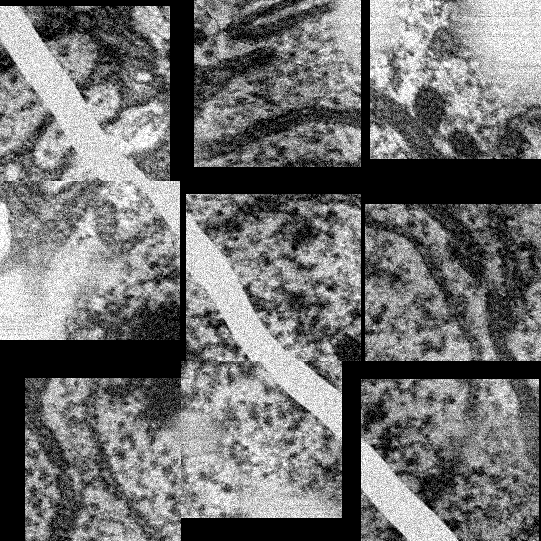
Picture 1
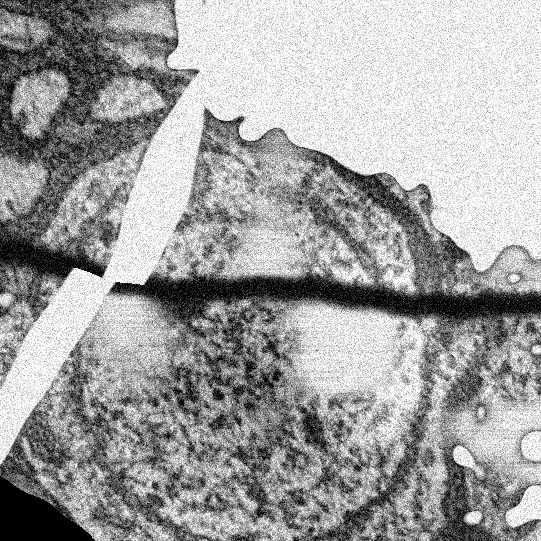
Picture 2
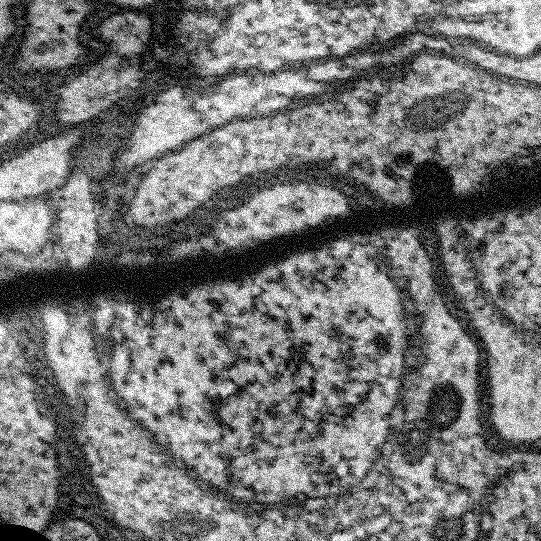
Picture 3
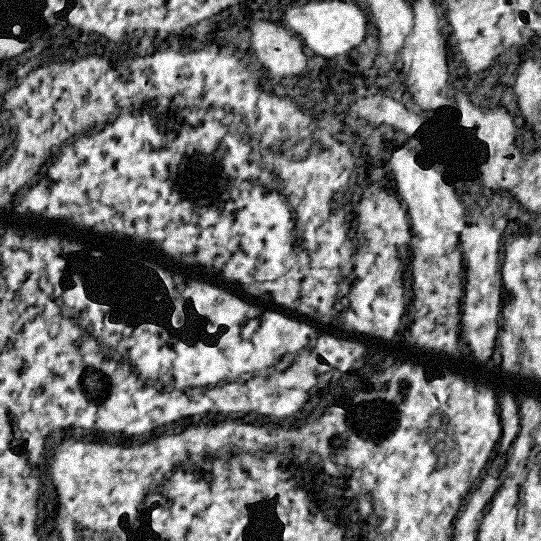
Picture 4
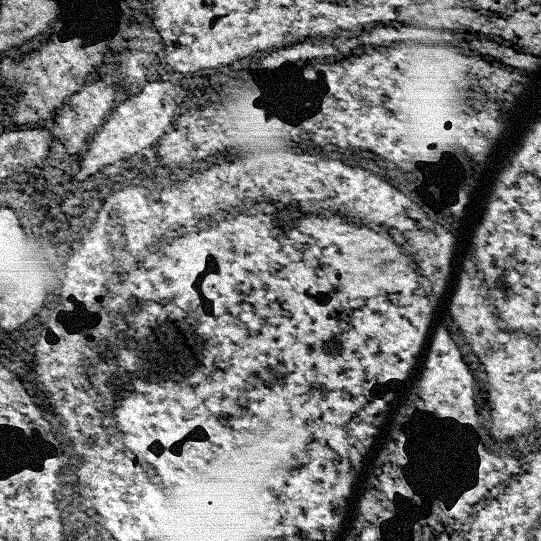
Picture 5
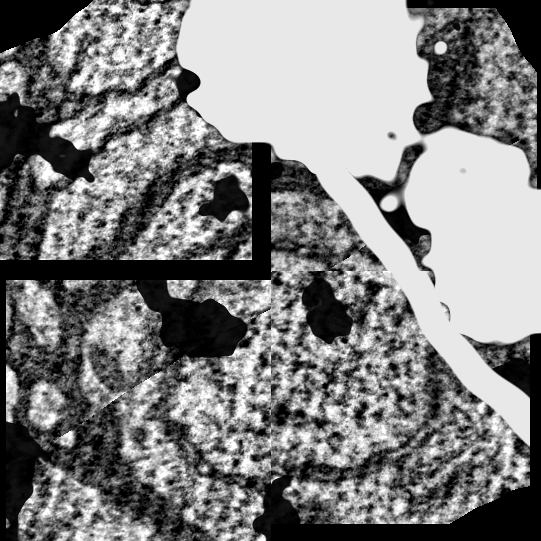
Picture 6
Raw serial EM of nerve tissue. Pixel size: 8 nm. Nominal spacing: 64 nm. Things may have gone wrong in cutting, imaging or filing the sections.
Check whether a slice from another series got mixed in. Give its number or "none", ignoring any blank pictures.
none

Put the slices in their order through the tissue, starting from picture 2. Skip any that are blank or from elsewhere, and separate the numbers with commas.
2, 1, 5, 4, 3, 6

